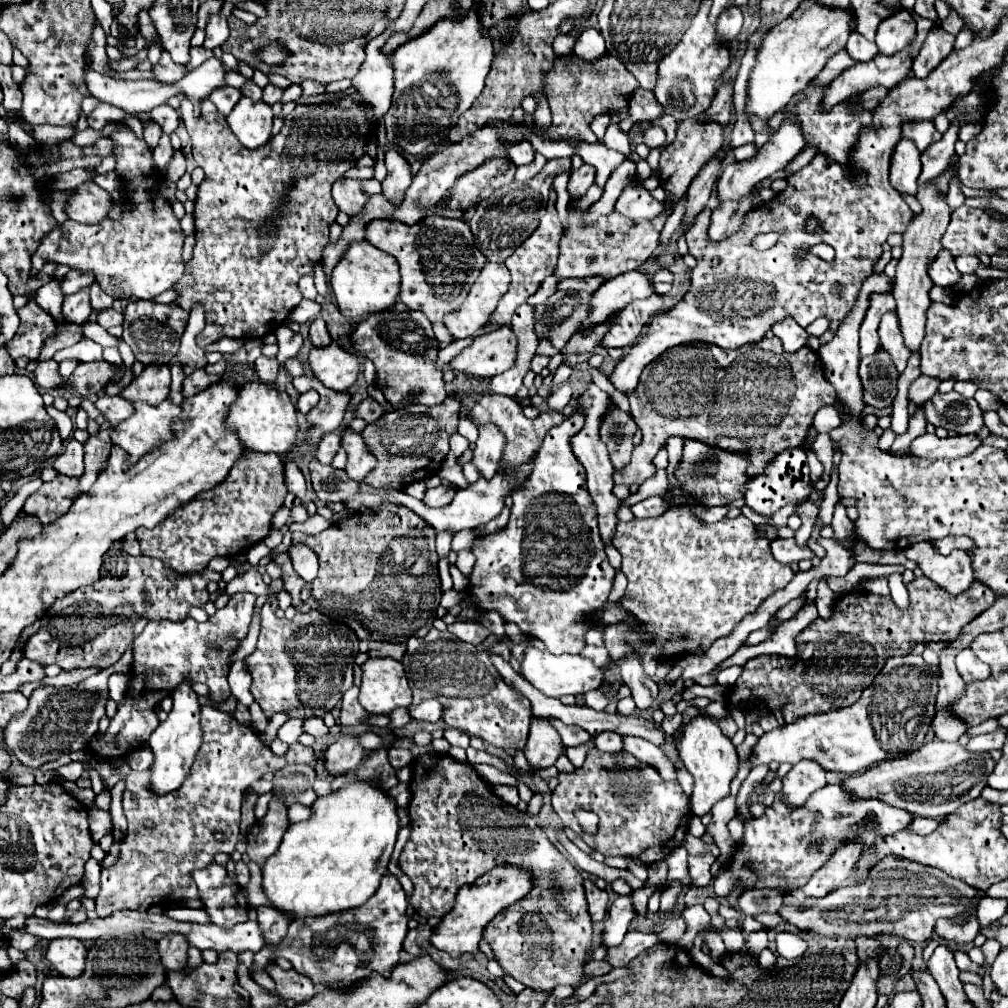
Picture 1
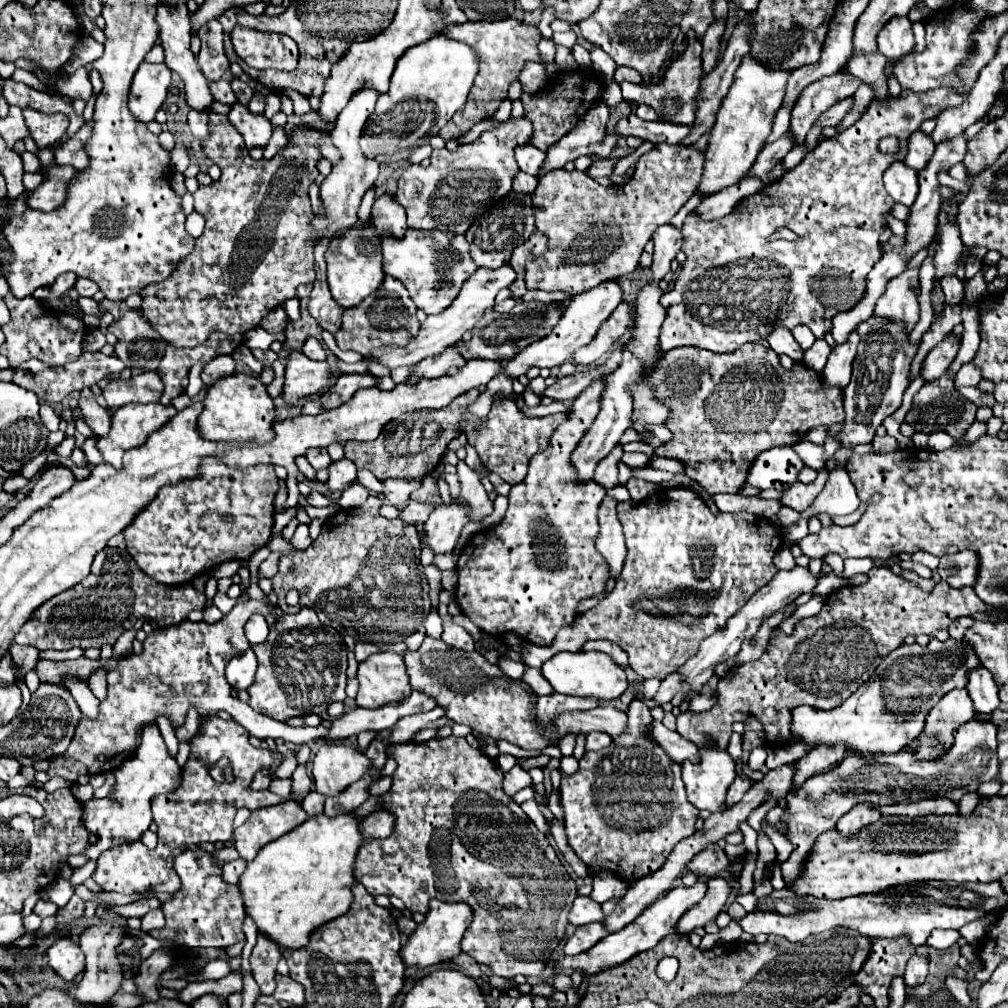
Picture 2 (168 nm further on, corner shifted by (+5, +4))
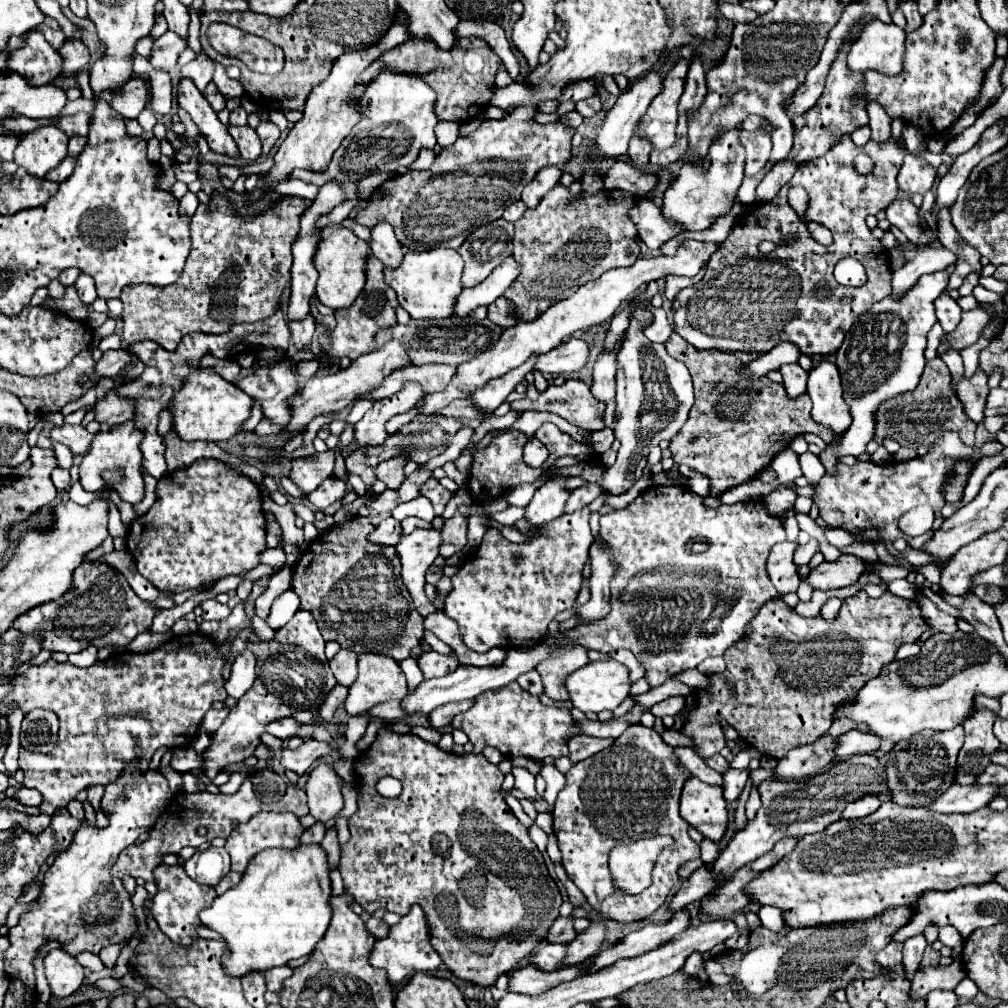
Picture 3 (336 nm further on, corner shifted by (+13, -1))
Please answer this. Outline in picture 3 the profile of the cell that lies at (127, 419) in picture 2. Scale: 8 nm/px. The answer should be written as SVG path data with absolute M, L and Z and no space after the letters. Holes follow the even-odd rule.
M125 421L121 425L111 427L109 431L97 431L93 441L91 441L91 449L87 451L87 455L81 461L81 485L85 487L85 491L99 491L105 487L105 481L101 479L101 473L105 469L115 469L121 467L125 471L125 479L121 481L121 485L115 487L115 491L121 495L123 501L129 503L139 503L143 499L143 479L141 479L141 439L145 437L145 431L141 431L135 421Z

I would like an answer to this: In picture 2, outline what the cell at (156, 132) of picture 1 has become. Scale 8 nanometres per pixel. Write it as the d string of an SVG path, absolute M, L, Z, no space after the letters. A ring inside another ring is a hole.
M141 64L129 92L129 110L141 122L151 122L163 106L171 86L171 70L165 64Z

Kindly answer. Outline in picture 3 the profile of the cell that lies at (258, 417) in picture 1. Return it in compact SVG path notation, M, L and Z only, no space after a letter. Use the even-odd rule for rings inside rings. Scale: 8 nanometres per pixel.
M193 371L179 393L173 397L173 427L177 435L183 441L195 441L195 439L205 439L205 441L229 441L237 433L241 433L243 423L249 419L251 409L253 409L253 399L239 389L237 385L221 379L215 371Z

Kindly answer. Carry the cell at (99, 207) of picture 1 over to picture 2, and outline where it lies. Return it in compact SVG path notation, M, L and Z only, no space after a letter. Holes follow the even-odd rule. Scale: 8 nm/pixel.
M53 164L53 166L41 166L41 172L45 174L45 182L41 182L41 186L37 186L35 190L27 192L25 204L41 212L51 212L63 204L67 194L67 184L77 174L77 170L71 166Z

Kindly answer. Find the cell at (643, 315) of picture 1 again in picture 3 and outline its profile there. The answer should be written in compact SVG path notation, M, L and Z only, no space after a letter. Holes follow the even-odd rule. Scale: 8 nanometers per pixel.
M571 337L559 343L553 351L541 355L535 369L551 375L575 373L575 371L581 371L587 365L587 361L589 361L589 345L581 339Z

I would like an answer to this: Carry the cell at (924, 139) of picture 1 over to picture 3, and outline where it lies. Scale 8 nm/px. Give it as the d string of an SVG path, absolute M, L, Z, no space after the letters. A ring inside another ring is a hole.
M907 153L905 155L905 161L899 169L899 175L897 175L897 183L899 183L899 189L901 191L907 191L907 193L925 193L933 187L933 181L935 181L935 169L923 159L923 157L917 157L917 155L911 155Z

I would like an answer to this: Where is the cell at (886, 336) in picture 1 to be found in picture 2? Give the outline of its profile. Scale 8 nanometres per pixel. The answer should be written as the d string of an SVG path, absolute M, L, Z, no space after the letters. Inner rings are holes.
M905 270L897 278L889 280L885 294L877 300L875 314L901 320L907 330L911 330L919 320L919 270Z

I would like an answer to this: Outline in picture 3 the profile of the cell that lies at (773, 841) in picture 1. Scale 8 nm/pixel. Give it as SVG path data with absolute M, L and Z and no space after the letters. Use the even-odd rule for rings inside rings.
M953 783L945 793L931 799L931 803L925 805L925 809L939 811L945 815L971 813L971 811L985 807L995 797L995 791L997 791L997 787L991 787L991 785L983 787L983 785L975 783L975 785L961 787L961 785Z

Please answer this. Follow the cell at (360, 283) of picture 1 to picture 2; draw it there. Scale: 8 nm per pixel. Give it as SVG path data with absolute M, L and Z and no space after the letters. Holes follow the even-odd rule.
M373 226L345 230L339 238L329 242L325 260L327 260L329 290L331 290L333 298L337 300L337 304L343 308L357 306L365 296L373 294L385 278L385 272L381 266L381 260L383 260L381 258L381 240L375 234Z

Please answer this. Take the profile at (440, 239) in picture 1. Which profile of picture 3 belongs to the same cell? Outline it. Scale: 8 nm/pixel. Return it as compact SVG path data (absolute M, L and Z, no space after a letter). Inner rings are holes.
M429 249L429 251L407 251L399 269L385 267L385 283L395 289L399 305L413 319L441 319L451 317L457 295L463 289L461 283L463 263L455 249Z

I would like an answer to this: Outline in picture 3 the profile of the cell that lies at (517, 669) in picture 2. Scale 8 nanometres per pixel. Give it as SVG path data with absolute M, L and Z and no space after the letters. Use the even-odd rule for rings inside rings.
M529 671L529 673L521 675L517 679L517 683L519 683L519 687L523 687L525 691L529 691L533 695L539 695L541 693L541 677L537 675L537 671Z

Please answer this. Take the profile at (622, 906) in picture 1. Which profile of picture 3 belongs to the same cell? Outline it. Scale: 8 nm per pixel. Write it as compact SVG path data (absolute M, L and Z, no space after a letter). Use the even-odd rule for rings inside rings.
M541 943L533 951L533 963L543 971L555 969L565 959L567 959L567 943L547 943L547 945Z

